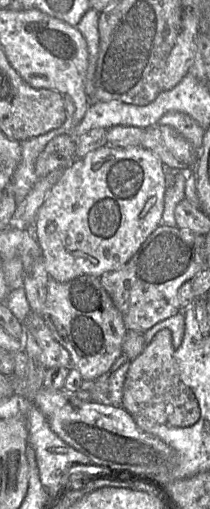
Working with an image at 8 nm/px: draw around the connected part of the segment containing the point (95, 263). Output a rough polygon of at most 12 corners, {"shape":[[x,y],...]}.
{"shape":[[143,146],[76,158],[32,233],[64,283],[123,267],[162,224]]}

